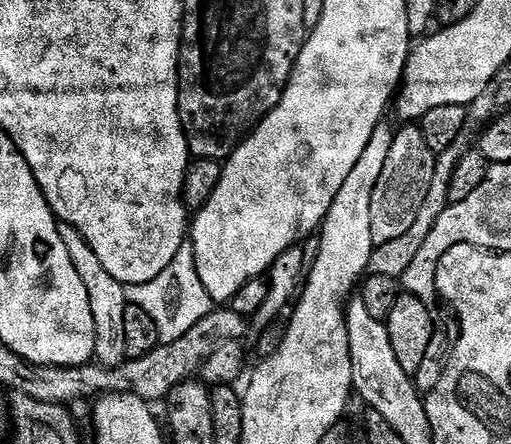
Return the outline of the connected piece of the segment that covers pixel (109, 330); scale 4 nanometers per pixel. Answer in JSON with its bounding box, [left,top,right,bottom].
[60,224,129,370]

